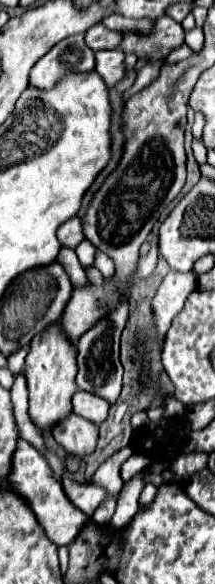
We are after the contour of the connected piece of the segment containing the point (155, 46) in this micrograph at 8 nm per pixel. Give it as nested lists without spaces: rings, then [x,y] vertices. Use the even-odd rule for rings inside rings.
[[[161,16],[155,22],[155,28],[149,36],[137,36],[137,34],[123,34],[121,50],[125,54],[135,52],[139,58],[149,56],[149,62],[155,62],[159,58],[165,58],[173,48],[183,44],[183,28],[179,22],[173,22],[169,16]]]

